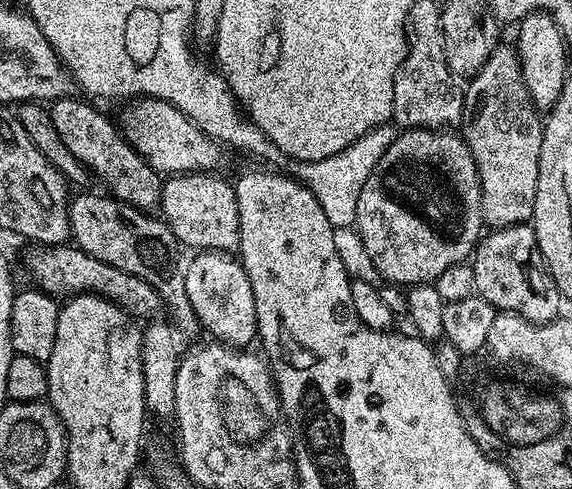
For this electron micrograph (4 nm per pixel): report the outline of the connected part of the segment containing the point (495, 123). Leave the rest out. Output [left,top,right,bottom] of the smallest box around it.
[461,44,544,227]

